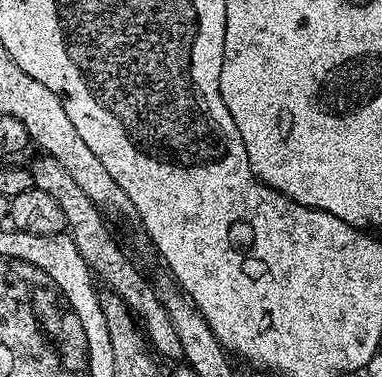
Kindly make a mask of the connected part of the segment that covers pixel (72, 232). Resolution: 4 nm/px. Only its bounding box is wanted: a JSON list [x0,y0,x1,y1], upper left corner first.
[30,153,183,359]

